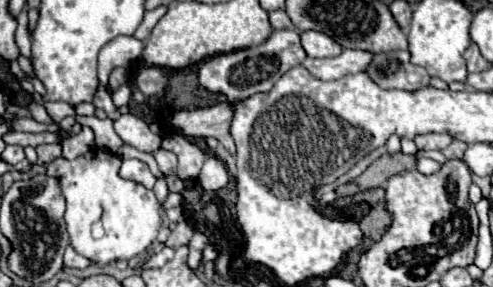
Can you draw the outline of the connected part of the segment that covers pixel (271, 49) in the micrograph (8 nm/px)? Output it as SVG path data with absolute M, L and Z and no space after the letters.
M284 29L284 31L274 31L268 37L268 41L264 41L262 45L216 55L216 57L208 59L200 67L198 77L200 77L202 87L206 87L208 91L214 91L214 93L224 93L228 97L228 101L234 103L234 101L246 99L258 91L270 91L270 87L274 87L274 83L286 71L300 67L304 59L306 59L306 53L302 51L300 35L296 31Z

